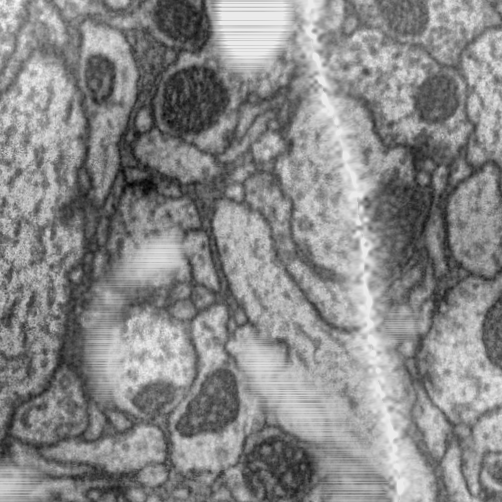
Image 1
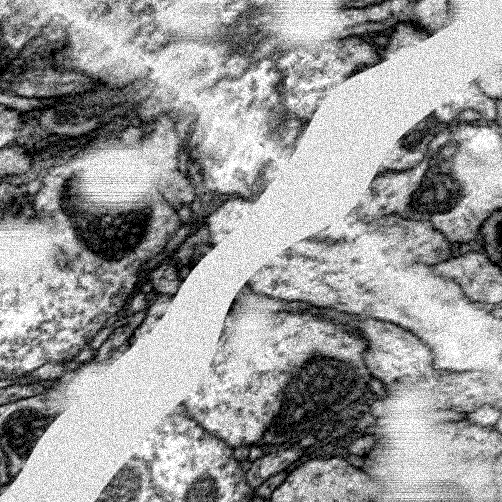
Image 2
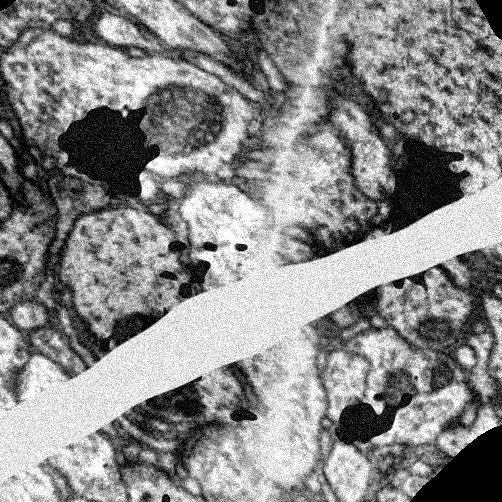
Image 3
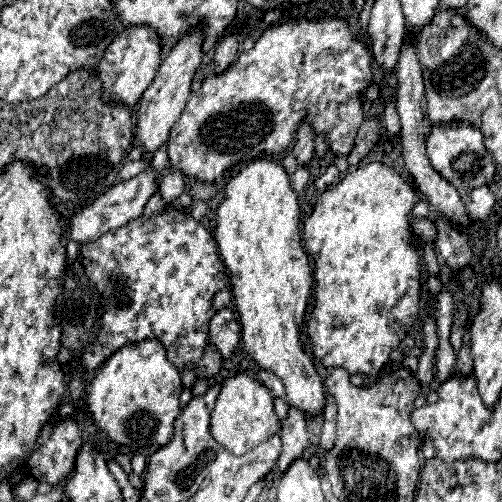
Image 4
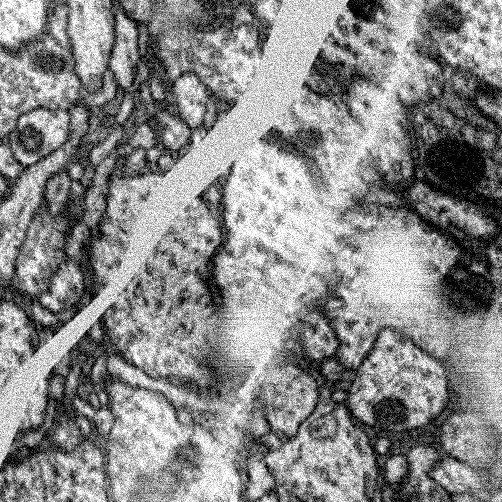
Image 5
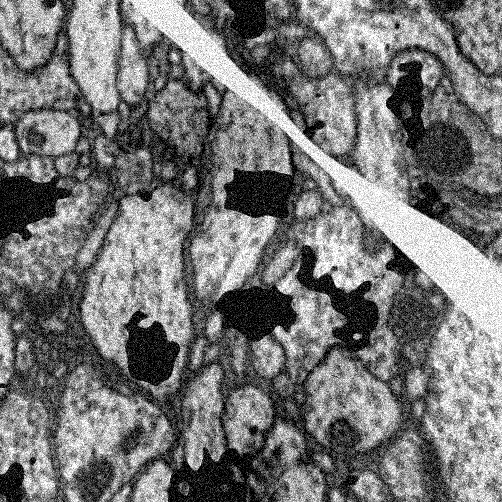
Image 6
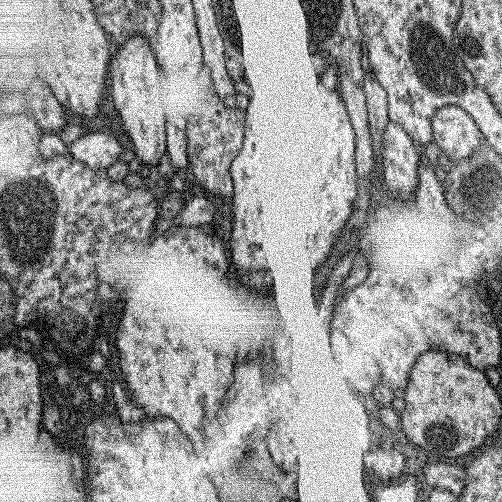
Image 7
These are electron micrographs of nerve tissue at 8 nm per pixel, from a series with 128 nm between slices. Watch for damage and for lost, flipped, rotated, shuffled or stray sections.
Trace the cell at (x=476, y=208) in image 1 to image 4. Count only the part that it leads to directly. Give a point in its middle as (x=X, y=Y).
(x=497, y=335)

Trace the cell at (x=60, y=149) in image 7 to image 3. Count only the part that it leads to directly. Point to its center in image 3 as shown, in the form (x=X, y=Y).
(x=28, y=314)

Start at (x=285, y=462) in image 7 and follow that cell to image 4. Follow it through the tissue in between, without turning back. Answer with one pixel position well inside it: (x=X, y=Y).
(x=242, y=417)

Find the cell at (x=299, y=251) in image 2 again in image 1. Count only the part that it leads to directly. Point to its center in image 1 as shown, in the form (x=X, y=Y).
(x=331, y=368)

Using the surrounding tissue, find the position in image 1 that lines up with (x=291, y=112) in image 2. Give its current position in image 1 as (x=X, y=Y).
(x=167, y=326)

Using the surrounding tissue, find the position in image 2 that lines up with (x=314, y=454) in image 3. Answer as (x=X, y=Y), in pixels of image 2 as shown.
(x=450, y=299)

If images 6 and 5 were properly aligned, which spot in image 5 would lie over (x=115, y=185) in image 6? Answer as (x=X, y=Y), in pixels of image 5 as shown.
(x=119, y=189)

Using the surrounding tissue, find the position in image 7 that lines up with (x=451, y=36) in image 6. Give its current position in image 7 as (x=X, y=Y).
(x=478, y=86)

